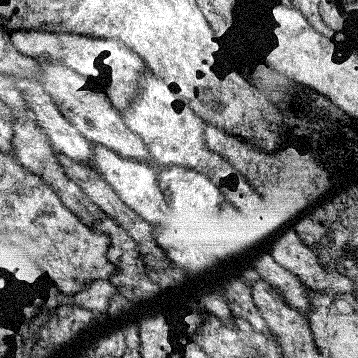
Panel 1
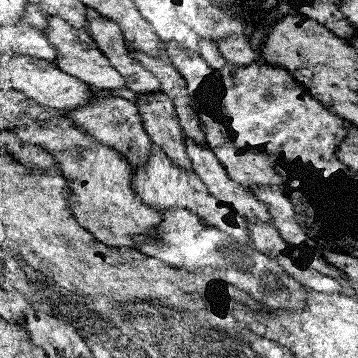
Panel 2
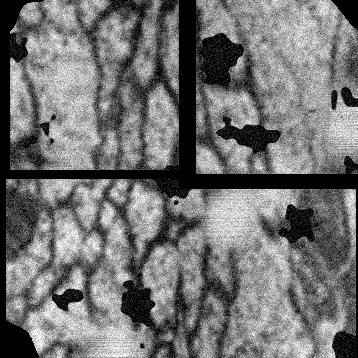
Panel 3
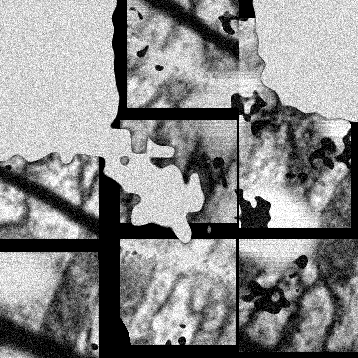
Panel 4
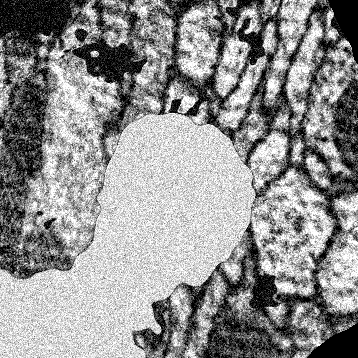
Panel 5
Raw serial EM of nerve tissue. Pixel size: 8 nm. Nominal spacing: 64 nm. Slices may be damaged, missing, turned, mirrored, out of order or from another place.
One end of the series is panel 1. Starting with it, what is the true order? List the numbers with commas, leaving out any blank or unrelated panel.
1, 3, 4, 5, 2

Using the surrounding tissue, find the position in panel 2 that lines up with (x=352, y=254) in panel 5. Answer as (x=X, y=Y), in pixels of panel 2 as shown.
(x=329, y=77)

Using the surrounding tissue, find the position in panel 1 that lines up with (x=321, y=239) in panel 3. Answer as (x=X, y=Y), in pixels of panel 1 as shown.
(x=332, y=131)

